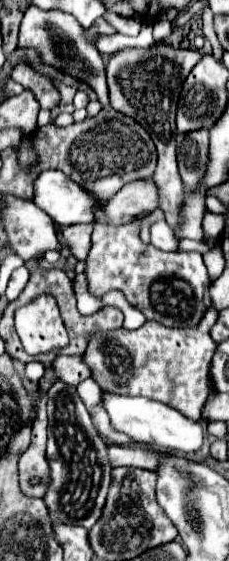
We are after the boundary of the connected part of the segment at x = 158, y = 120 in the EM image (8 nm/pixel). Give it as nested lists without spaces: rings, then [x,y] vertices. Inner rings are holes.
[[[154,40],[154,44],[148,48],[126,48],[112,54],[106,66],[112,108],[140,122],[140,126],[148,130],[158,148],[158,166],[152,174],[152,182],[158,188],[160,210],[164,212],[164,218],[172,228],[178,222],[182,204],[180,200],[184,198],[184,184],[176,166],[176,104],[186,76],[203,56],[202,50],[176,48],[164,40]]]

